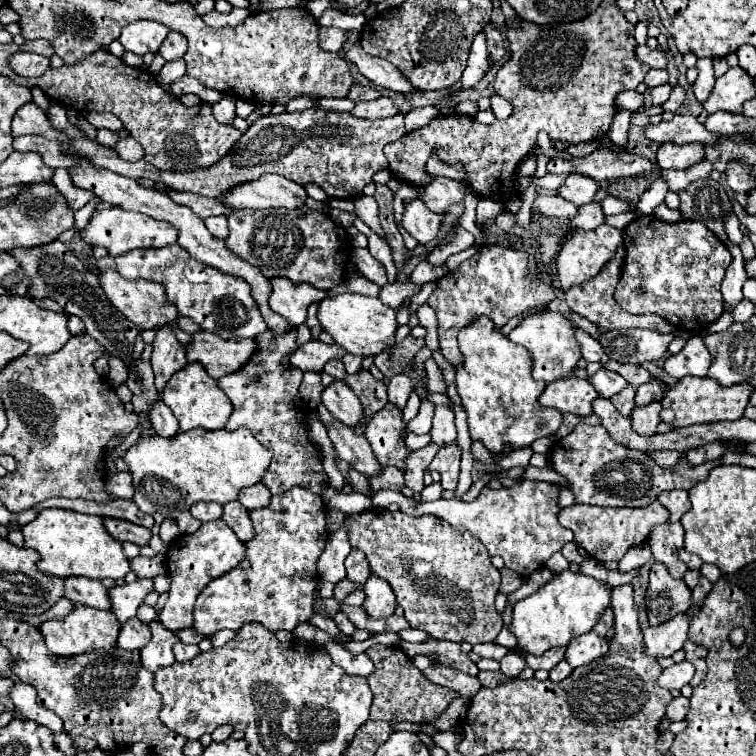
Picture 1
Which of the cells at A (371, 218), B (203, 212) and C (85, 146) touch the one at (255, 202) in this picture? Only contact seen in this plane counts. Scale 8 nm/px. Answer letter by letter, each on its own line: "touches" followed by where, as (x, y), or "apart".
A: apart
B: touches (224, 204)
C: touches (259, 177)

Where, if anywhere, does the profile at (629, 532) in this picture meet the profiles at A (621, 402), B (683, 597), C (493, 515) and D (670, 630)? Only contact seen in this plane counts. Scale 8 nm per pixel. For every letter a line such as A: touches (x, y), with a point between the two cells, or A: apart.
A: apart
B: apart
C: touches (564, 526)
D: apart

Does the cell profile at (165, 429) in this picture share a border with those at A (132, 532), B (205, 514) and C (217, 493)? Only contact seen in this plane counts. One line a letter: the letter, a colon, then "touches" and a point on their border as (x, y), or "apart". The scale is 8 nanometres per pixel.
A: apart
B: apart
C: touches (167, 437)

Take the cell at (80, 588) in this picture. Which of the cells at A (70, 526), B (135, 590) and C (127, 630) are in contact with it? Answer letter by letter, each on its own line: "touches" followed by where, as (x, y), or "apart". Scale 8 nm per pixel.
A: touches (82, 576)
B: touches (108, 599)
C: apart

